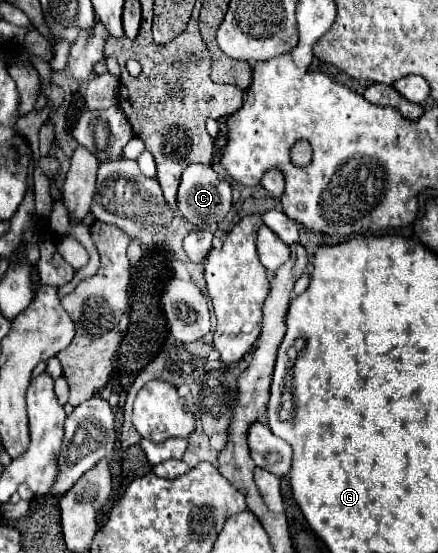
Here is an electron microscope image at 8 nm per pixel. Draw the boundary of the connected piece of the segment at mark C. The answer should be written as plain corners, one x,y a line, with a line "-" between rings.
210,165
186,167
178,189
178,209
184,219
188,219
194,225
216,225
224,221
230,207
232,207
232,187
224,175
216,173

